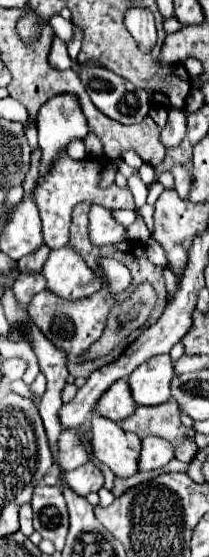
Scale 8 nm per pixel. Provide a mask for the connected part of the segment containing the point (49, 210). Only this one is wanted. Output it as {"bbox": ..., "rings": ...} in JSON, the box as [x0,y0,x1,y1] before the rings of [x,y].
{"bbox":[35,154,135,248],"rings":[[[63,154],[61,160],[57,160],[57,164],[53,164],[53,168],[49,170],[49,176],[45,176],[41,180],[41,184],[35,190],[35,202],[37,202],[37,208],[39,208],[39,216],[43,220],[43,238],[45,238],[45,244],[49,248],[63,248],[67,244],[69,226],[71,226],[71,212],[79,202],[101,204],[109,210],[115,210],[115,208],[135,210],[133,196],[127,188],[111,186],[107,190],[101,190],[97,186],[99,178],[101,178],[101,166],[99,164],[93,164],[91,160],[75,162],[67,154]]]}

